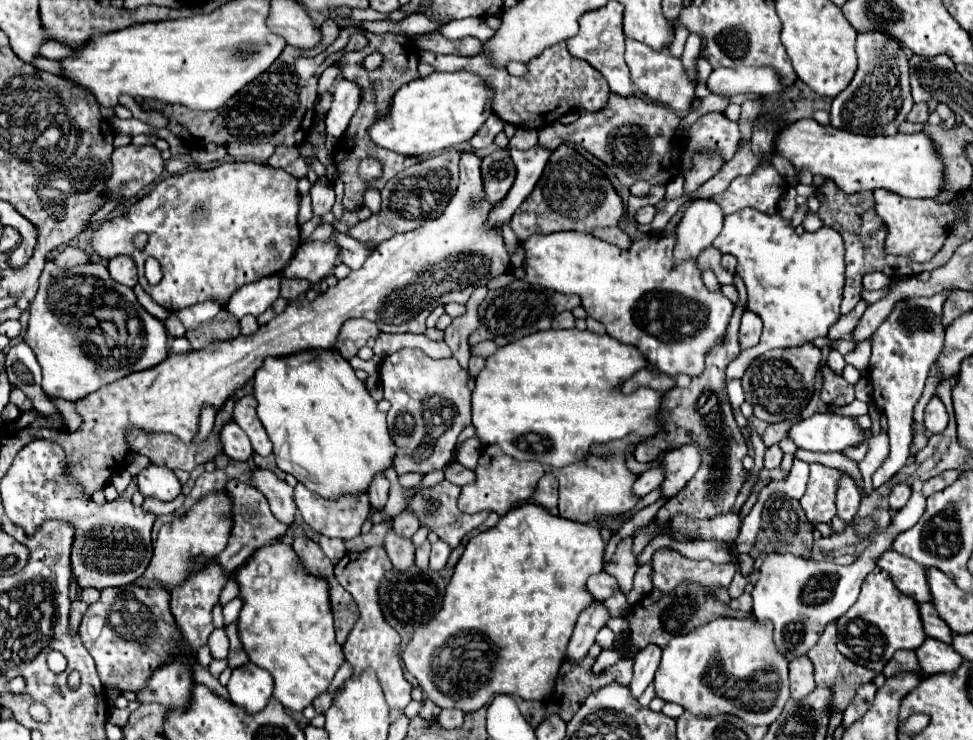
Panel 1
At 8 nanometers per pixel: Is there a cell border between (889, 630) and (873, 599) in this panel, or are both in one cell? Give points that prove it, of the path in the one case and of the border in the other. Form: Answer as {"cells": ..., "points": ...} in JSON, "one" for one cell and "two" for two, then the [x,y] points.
{"cells":"one","points":[[892,625],[873,616]]}

